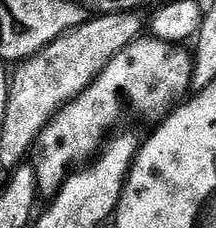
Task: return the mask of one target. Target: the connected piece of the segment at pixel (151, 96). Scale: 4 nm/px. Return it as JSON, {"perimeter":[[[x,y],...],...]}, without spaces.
{"perimeter":[[[153,36],[138,37],[118,52],[88,89],[58,113],[40,134],[40,155],[34,159],[41,195],[55,196],[64,187],[64,181],[73,167],[87,163],[103,147],[112,132],[112,125],[124,110],[124,94],[142,113],[164,116],[189,93],[194,58],[183,49],[183,45],[163,42]]]}

